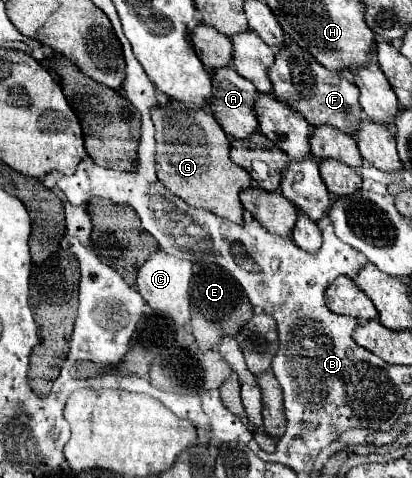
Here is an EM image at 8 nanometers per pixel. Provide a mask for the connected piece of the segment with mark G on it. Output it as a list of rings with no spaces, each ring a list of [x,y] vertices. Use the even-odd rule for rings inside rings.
[[[176,99],[168,105],[152,109],[152,121],[156,127],[156,173],[158,179],[178,197],[188,201],[192,207],[206,207],[218,217],[242,223],[242,203],[238,191],[250,187],[250,175],[234,165],[228,157],[230,141],[214,119],[212,113],[202,109],[186,109]]]

